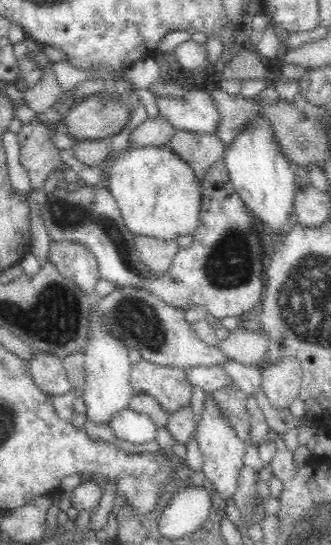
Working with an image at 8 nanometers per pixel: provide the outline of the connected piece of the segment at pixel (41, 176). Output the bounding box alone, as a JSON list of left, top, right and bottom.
[16,120,63,190]

